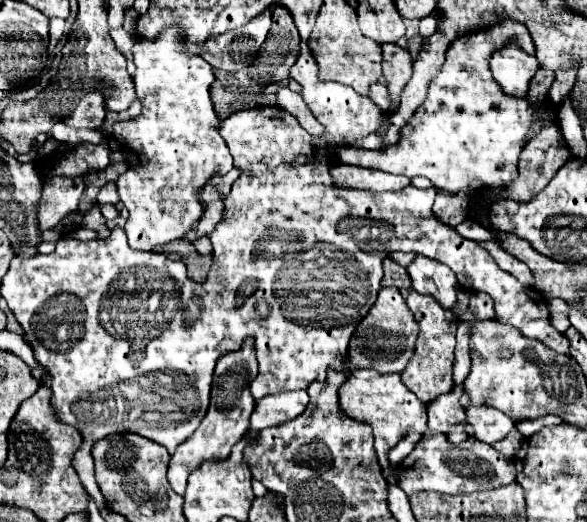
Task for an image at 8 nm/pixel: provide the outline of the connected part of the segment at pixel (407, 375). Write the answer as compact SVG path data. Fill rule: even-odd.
M409 291L407 295L407 305L413 311L415 321L419 323L419 337L415 341L415 351L413 357L409 361L409 365L405 367L405 371L401 373L401 381L405 387L409 387L421 403L431 403L433 399L437 399L443 393L451 393L453 391L453 349L455 349L455 333L457 333L457 319L451 311L441 309L441 305L437 305L437 301L433 301L433 297L423 297L417 291Z

